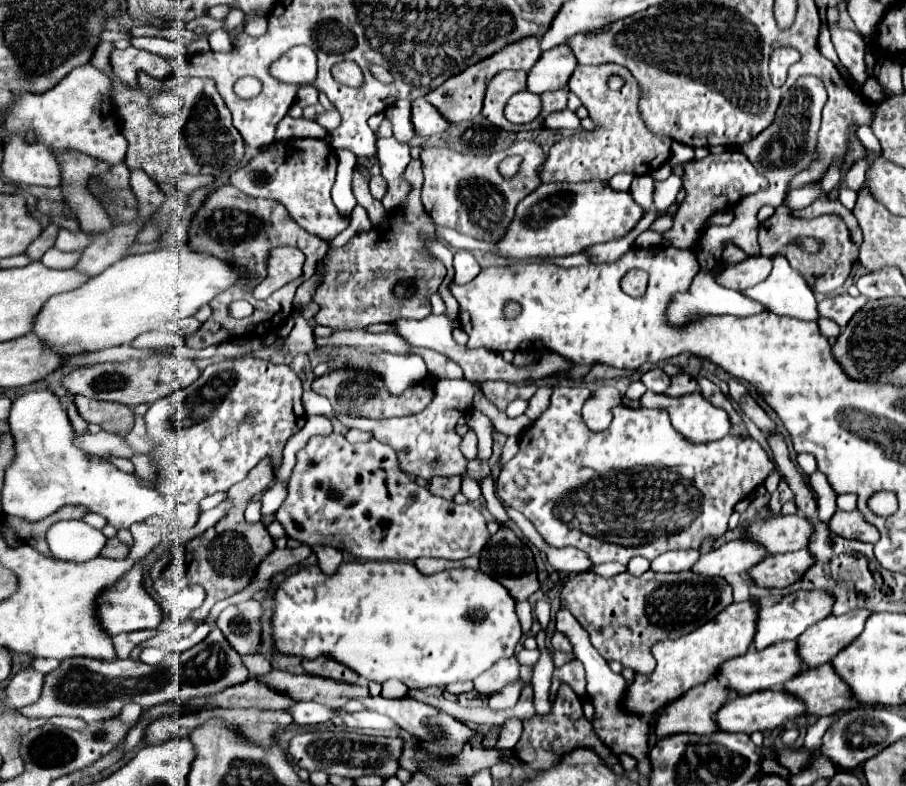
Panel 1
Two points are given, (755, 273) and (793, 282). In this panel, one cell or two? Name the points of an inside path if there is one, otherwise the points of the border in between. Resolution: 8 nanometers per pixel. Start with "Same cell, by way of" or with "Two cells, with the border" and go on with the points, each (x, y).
Two cells, with the border (742, 293), (744, 290), (749, 290), (752, 289), (754, 286), (757, 286), (760, 282), (763, 282), (770, 275), (770, 272), (773, 268), (771, 258)

